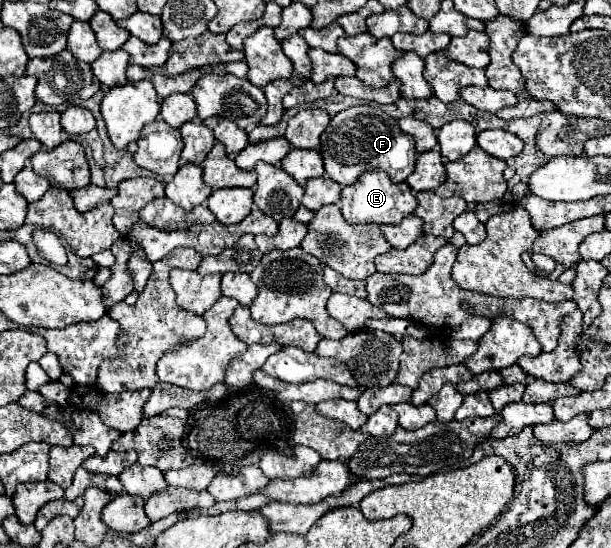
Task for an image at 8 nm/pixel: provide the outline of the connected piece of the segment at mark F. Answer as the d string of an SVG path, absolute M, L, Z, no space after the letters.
M353 106L335 114L323 132L319 154L325 162L325 172L329 178L347 186L355 182L367 170L383 170L393 182L405 182L415 166L415 142L411 136L403 134L389 114L379 106Z

